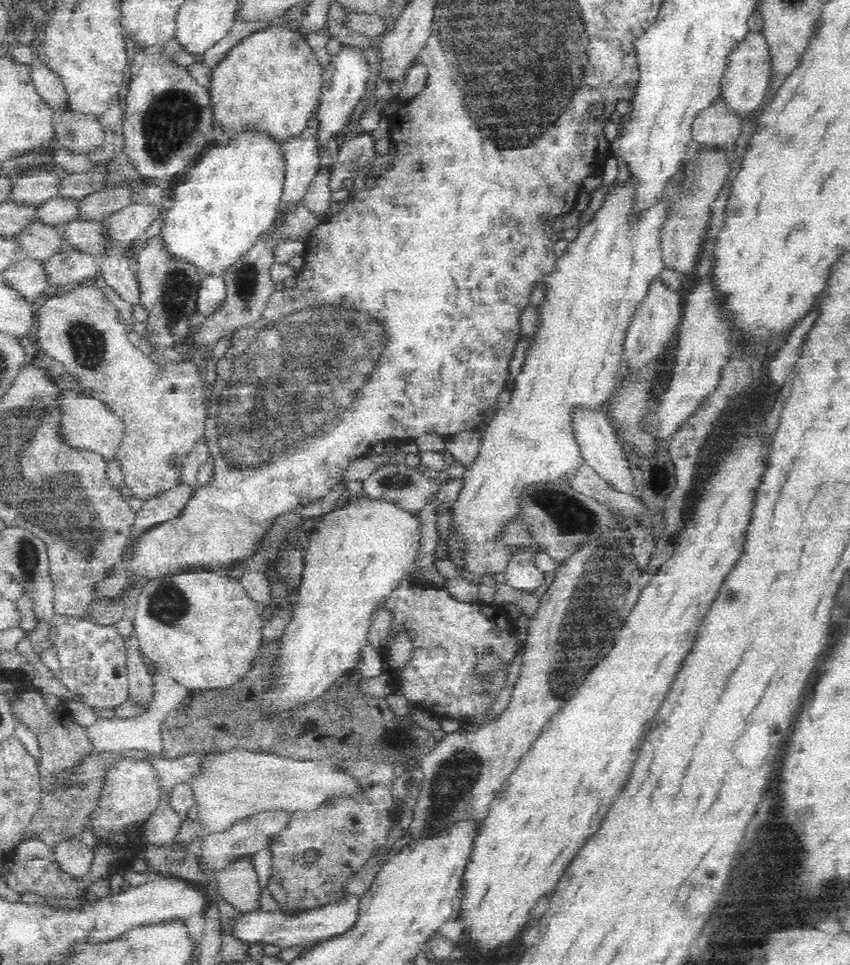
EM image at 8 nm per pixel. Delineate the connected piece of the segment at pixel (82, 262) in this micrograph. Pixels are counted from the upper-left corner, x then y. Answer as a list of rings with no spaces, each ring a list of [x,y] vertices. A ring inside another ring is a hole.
[[[74,247],[63,248],[58,254],[42,261],[49,286],[69,289],[81,283],[91,282],[100,271],[99,259]]]

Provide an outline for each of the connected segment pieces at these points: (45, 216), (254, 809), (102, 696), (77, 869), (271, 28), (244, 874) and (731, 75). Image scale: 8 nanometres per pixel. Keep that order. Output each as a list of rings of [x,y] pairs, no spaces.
[[[56,196],[36,206],[32,222],[50,225],[62,233],[66,224],[76,219],[76,214],[78,214],[77,201]]]
[[[238,748],[200,754],[198,772],[188,780],[187,786],[192,789],[199,815],[196,824],[181,826],[175,837],[186,845],[208,834],[228,830],[238,820],[264,810],[285,810],[290,813],[316,810],[326,802],[326,798],[354,794],[358,790],[356,779],[336,769],[336,764],[294,760]]]
[[[54,612],[52,622],[57,628],[57,637],[54,646],[57,649],[57,657],[61,662],[61,683],[74,694],[80,696],[82,703],[91,706],[98,715],[105,709],[120,706],[129,696],[129,684],[126,674],[126,645],[120,632],[114,625],[102,626],[77,616],[68,616]]]
[[[78,836],[60,840],[54,846],[53,853],[61,869],[72,876],[84,876],[93,862],[92,847]]]
[[[269,25],[254,31],[246,38],[240,38],[240,42],[226,52],[213,70],[209,89],[213,122],[220,125],[228,136],[236,136],[242,130],[255,126],[256,130],[271,132],[277,142],[284,143],[306,128],[308,116],[321,98],[322,72],[320,62],[306,41],[306,35],[284,25]]]
[[[252,854],[228,862],[216,876],[218,892],[236,911],[250,913],[260,909],[261,887]]]
[[[749,30],[742,38],[742,42],[736,45],[726,58],[720,100],[741,118],[752,114],[764,102],[764,94],[768,92],[768,86],[771,84],[770,66],[771,58],[766,37],[762,33]]]

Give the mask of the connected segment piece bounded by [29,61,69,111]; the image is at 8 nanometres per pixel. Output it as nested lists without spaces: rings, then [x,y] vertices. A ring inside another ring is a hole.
[[[41,61],[30,63],[29,67],[38,95],[55,111],[68,109],[68,94],[60,75]]]

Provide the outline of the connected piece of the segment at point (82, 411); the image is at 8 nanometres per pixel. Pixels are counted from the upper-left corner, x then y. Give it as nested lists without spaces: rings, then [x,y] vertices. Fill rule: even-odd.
[[[62,389],[62,396],[58,400],[60,410],[62,410],[60,436],[73,450],[96,452],[96,455],[108,462],[115,460],[117,447],[120,447],[124,437],[122,421],[116,418],[116,415],[104,405],[104,402],[90,396],[86,398],[86,396],[75,389]]]

